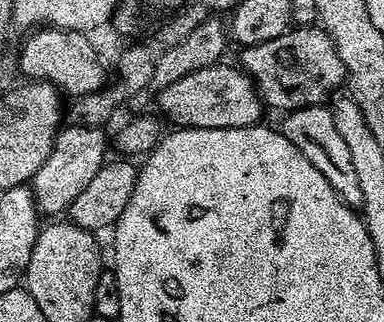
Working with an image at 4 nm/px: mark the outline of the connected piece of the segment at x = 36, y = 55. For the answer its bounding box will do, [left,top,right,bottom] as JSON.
[20,27,106,97]

